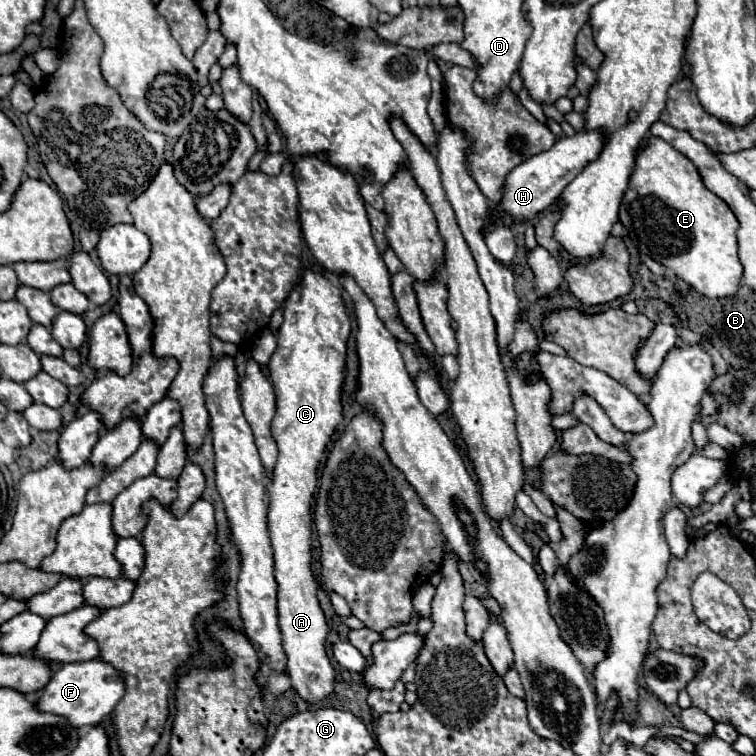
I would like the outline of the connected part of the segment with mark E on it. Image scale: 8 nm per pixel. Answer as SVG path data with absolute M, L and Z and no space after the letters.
M649 137L637 151L629 189L621 201L619 221L635 247L675 271L689 287L705 297L735 295L743 265L737 257L737 227L733 211L705 189L695 165L667 141Z

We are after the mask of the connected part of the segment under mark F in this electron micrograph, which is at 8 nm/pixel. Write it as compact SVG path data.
M91 659L83 663L67 663L55 669L49 683L41 689L37 697L37 709L47 711L59 717L65 717L75 729L83 725L97 725L103 717L107 717L119 699L123 697L125 687L119 673L101 659Z

